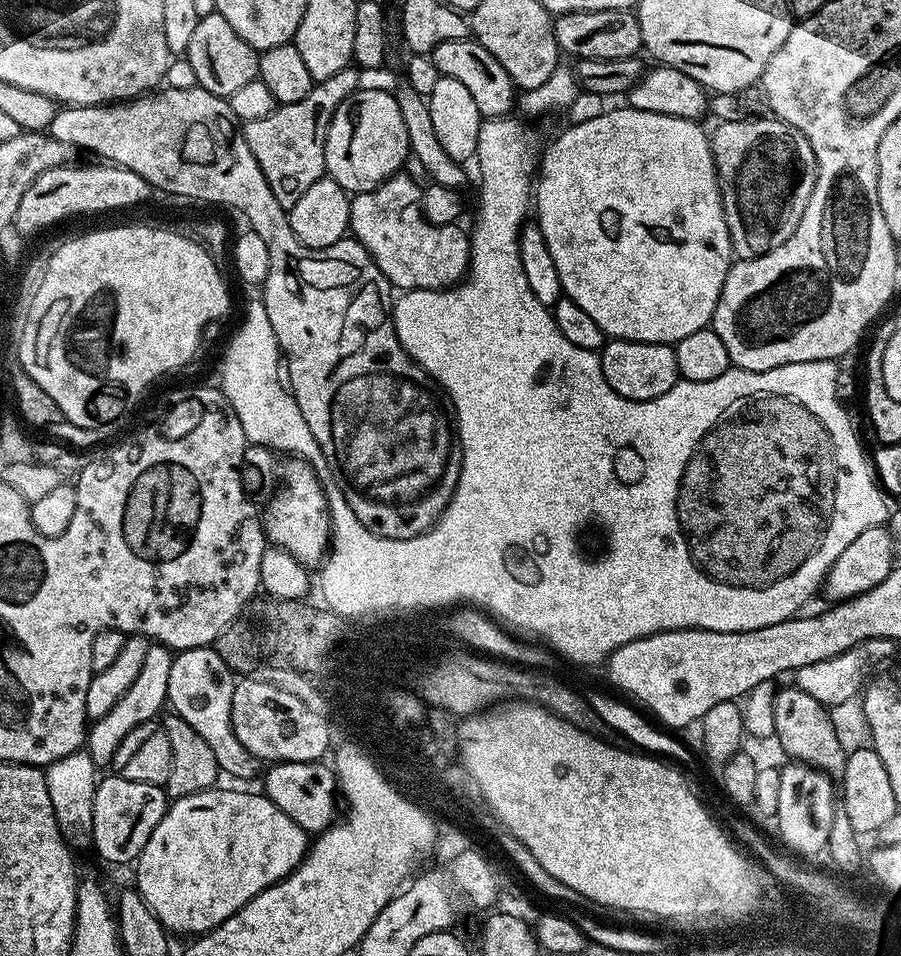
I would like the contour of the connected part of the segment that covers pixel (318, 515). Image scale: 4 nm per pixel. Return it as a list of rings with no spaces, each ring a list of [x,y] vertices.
[[[299,458],[289,459],[289,464],[282,468],[282,476],[284,472],[284,485],[280,488],[280,493],[269,502],[265,508],[262,508],[262,523],[264,525],[264,535],[275,547],[281,548],[284,552],[288,552],[292,557],[295,558],[297,562],[305,566],[313,566],[312,564],[319,565],[323,561],[324,557],[328,554],[328,549],[330,547],[330,541],[332,538],[332,523],[330,522],[330,514],[328,513],[328,496],[324,492],[325,481],[321,477],[316,475],[316,472],[312,468],[312,465],[306,460],[301,460]]]

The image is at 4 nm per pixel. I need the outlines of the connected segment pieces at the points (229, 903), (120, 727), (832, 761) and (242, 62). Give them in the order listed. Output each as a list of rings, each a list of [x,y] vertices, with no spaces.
[[[220,787],[175,797],[134,861],[134,887],[169,933],[185,932],[188,938],[196,938],[213,931],[262,890],[286,879],[303,862],[310,847],[309,833],[282,814],[267,796],[259,791],[235,792],[232,788]]]
[[[149,643],[146,650],[146,662],[142,662],[142,674],[138,674],[138,678],[134,678],[134,686],[130,686],[130,690],[126,690],[126,694],[122,694],[118,706],[114,706],[114,710],[110,710],[110,714],[95,721],[88,729],[86,750],[95,764],[98,766],[111,765],[118,746],[122,746],[122,738],[126,738],[126,734],[130,734],[130,730],[134,730],[134,726],[142,726],[147,720],[156,720],[165,711],[163,708],[166,708],[168,704],[170,666],[173,655],[173,649],[168,648],[165,644]]]
[[[795,686],[781,687],[774,698],[774,730],[775,743],[784,747],[784,752],[793,761],[809,764],[836,778],[843,773],[846,747],[840,741],[841,733],[829,709],[818,702],[818,698],[810,698],[806,690]]]
[[[215,10],[201,15],[194,35],[190,38],[190,46],[186,59],[194,69],[194,78],[199,87],[205,88],[210,94],[227,97],[239,90],[245,82],[257,79],[260,70],[260,57],[255,48],[246,42],[246,38],[238,38],[238,30],[222,18]]]

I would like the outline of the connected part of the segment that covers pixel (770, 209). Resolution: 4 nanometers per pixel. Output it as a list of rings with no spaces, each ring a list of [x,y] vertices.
[[[728,118],[710,132],[726,226],[730,230],[733,253],[742,260],[752,260],[782,246],[782,242],[798,230],[798,222],[802,222],[802,214],[806,214],[806,202],[810,202],[816,181],[816,159],[810,142],[806,142],[798,130],[783,124],[781,120],[756,119],[760,118]]]

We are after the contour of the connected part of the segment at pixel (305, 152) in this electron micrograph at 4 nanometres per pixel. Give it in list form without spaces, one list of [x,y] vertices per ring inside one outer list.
[[[355,67],[344,68],[334,78],[319,81],[306,98],[297,104],[281,104],[266,118],[243,121],[242,129],[246,142],[266,174],[270,190],[274,190],[276,203],[290,209],[314,182],[325,175],[324,155],[326,154],[326,134],[334,112],[351,92],[361,87],[361,73]]]

